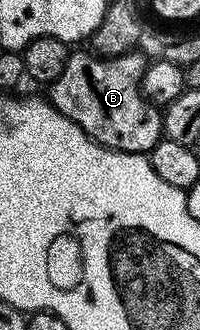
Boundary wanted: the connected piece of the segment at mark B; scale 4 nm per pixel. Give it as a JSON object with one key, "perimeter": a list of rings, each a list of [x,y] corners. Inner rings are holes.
{"perimeter":[[[134,49],[125,55],[111,55],[102,57],[88,50],[74,50],[67,61],[67,69],[59,73],[59,77],[48,88],[48,102],[59,113],[63,113],[72,123],[78,123],[85,134],[100,147],[107,147],[111,151],[126,151],[132,155],[145,155],[163,138],[165,121],[162,108],[150,103],[141,91],[143,73],[147,66],[147,59],[140,55],[140,50]]]}

